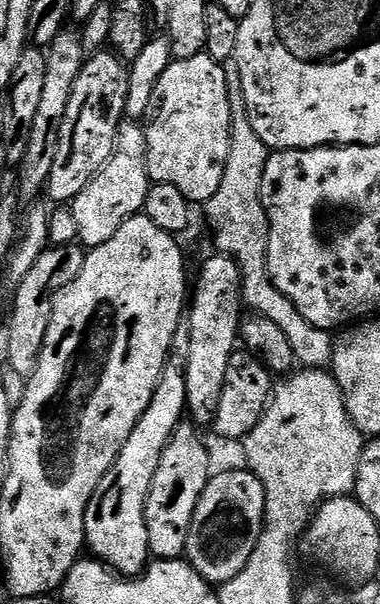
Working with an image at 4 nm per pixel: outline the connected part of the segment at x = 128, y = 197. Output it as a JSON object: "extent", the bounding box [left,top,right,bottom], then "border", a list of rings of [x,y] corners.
{"extent":[71,121,150,249],"border":[[[122,121],[107,165],[103,165],[98,175],[91,177],[87,189],[83,189],[71,204],[81,246],[92,249],[103,245],[103,241],[111,241],[111,237],[119,233],[119,225],[123,225],[123,221],[144,212],[150,186],[145,128],[137,121]]]}

